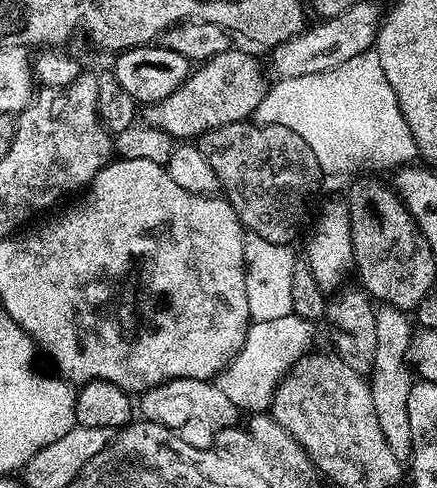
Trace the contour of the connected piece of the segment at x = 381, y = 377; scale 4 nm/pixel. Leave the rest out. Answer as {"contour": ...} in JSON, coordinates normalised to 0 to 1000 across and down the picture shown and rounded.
{"contour":[[[867,627],[856,641],[860,666],[860,723],[856,750],[842,762],[842,783],[851,805],[851,838],[860,838],[860,863],[870,863],[870,887],[879,887],[879,904],[888,904],[888,920],[911,939],[911,947],[936,951],[943,934],[938,906],[943,879],[934,855],[934,805],[943,805],[952,783],[934,730],[938,725],[938,691],[943,654],[931,639],[911,629]]]}

